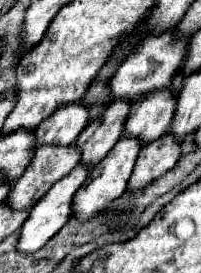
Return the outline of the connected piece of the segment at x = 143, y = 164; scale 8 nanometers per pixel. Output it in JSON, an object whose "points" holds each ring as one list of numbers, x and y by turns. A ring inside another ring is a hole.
{"points":[[163,135,161,139,157,139,157,143,149,143,149,147,143,147,135,161,127,191,141,191,155,179,165,175,165,171,173,169,179,161,179,153,179,143,169,143,169,135]]}

